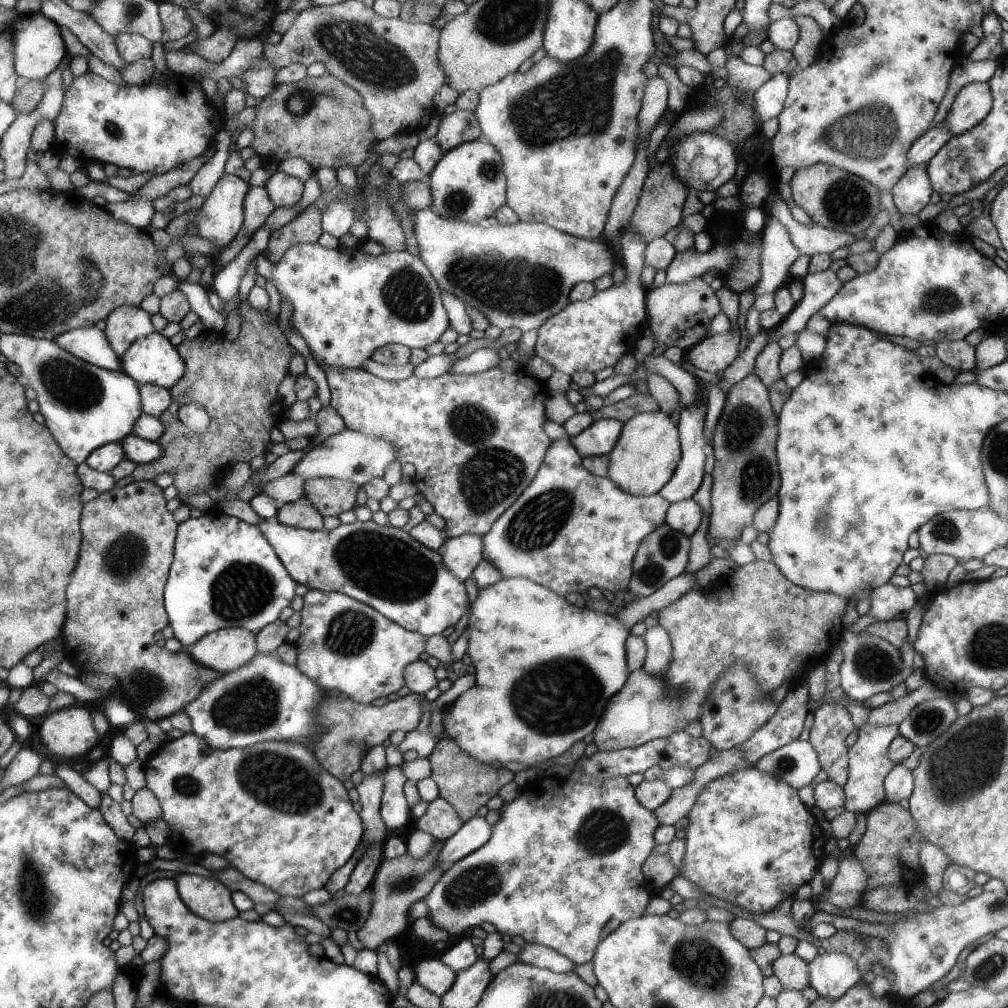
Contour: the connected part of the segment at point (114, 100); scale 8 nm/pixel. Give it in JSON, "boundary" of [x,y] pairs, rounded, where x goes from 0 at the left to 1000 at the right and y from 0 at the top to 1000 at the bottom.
{"boundary":[[[86,70],[75,77],[66,91],[64,106],[57,117],[58,141],[56,149],[63,155],[73,155],[82,161],[100,161],[128,167],[131,173],[146,173],[150,176],[163,174],[177,163],[194,157],[210,141],[210,131],[216,131],[216,111],[206,103],[196,83],[187,79],[185,74],[169,74],[165,84],[147,82],[144,84],[115,83],[93,71]]]}

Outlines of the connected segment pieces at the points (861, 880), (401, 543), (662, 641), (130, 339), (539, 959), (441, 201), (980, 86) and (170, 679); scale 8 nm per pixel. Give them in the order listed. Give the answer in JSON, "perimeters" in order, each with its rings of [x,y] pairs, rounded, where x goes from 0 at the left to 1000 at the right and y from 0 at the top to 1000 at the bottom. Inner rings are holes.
{"perimeters":[[[[844,848],[835,850],[832,855],[832,865],[822,877],[821,883],[825,886],[856,887],[860,871],[855,859]]],[[[272,514],[260,518],[257,525],[268,536],[295,579],[302,579],[306,584],[343,588],[409,627],[416,627],[421,631],[438,629],[444,621],[453,618],[467,602],[460,578],[450,568],[442,565],[438,549],[426,545],[398,524],[375,521],[368,515],[362,518],[353,516],[350,519],[337,519],[329,526],[321,524],[311,527],[287,523]]],[[[652,620],[641,625],[637,631],[641,638],[642,650],[638,659],[638,664],[648,672],[659,672],[663,660],[667,655],[667,640],[664,629]]],[[[121,303],[106,316],[107,335],[112,346],[123,352],[137,336],[147,333],[154,328],[150,313],[138,303]]],[[[522,936],[512,950],[512,953],[526,955],[528,958],[551,965],[563,965],[567,963],[570,957],[562,947],[535,936]]],[[[478,136],[441,151],[425,173],[424,180],[430,192],[427,206],[439,217],[476,222],[503,202],[500,159],[494,148]]],[[[965,81],[955,85],[947,95],[945,106],[937,122],[943,133],[950,134],[969,125],[981,115],[985,106],[985,92],[980,82]]],[[[132,477],[121,484],[114,483],[84,500],[82,546],[77,565],[73,567],[73,575],[67,583],[69,609],[62,629],[66,653],[75,662],[80,666],[117,671],[120,688],[129,696],[137,711],[154,716],[168,713],[183,704],[202,685],[202,681],[219,671],[214,665],[198,661],[187,649],[171,649],[157,643],[153,637],[153,629],[168,621],[164,580],[174,550],[176,522],[171,508],[165,506],[162,487],[153,477]]]]}

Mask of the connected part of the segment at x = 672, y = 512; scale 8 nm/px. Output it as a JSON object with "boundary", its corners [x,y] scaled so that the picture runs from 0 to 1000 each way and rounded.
{"boundary":[[[687,493],[666,500],[661,510],[660,519],[670,527],[686,533],[693,523],[696,503]]]}

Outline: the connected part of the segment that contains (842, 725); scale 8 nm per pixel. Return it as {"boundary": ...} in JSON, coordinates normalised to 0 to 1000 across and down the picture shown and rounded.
{"boundary":[[[817,697],[807,708],[809,711],[804,723],[804,738],[810,743],[815,764],[819,766],[821,773],[836,782],[842,770],[841,742],[837,736],[848,722],[845,711],[839,701],[829,697]]]}

